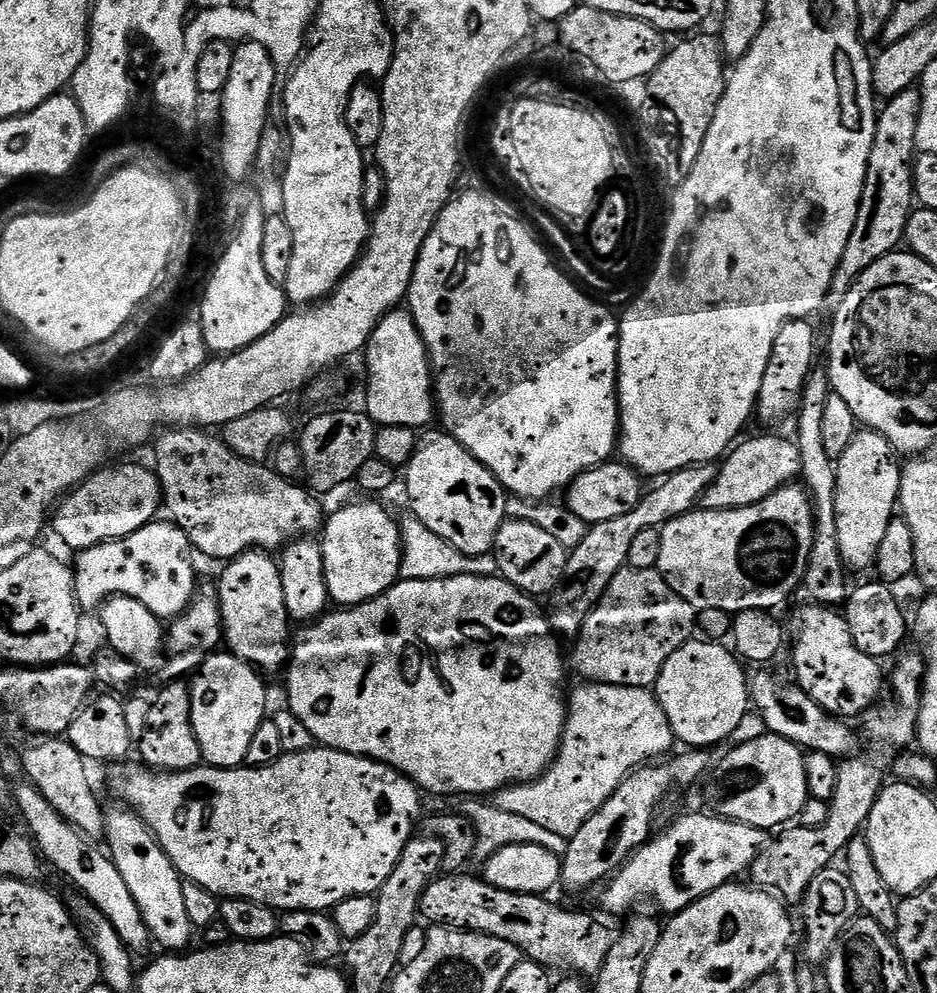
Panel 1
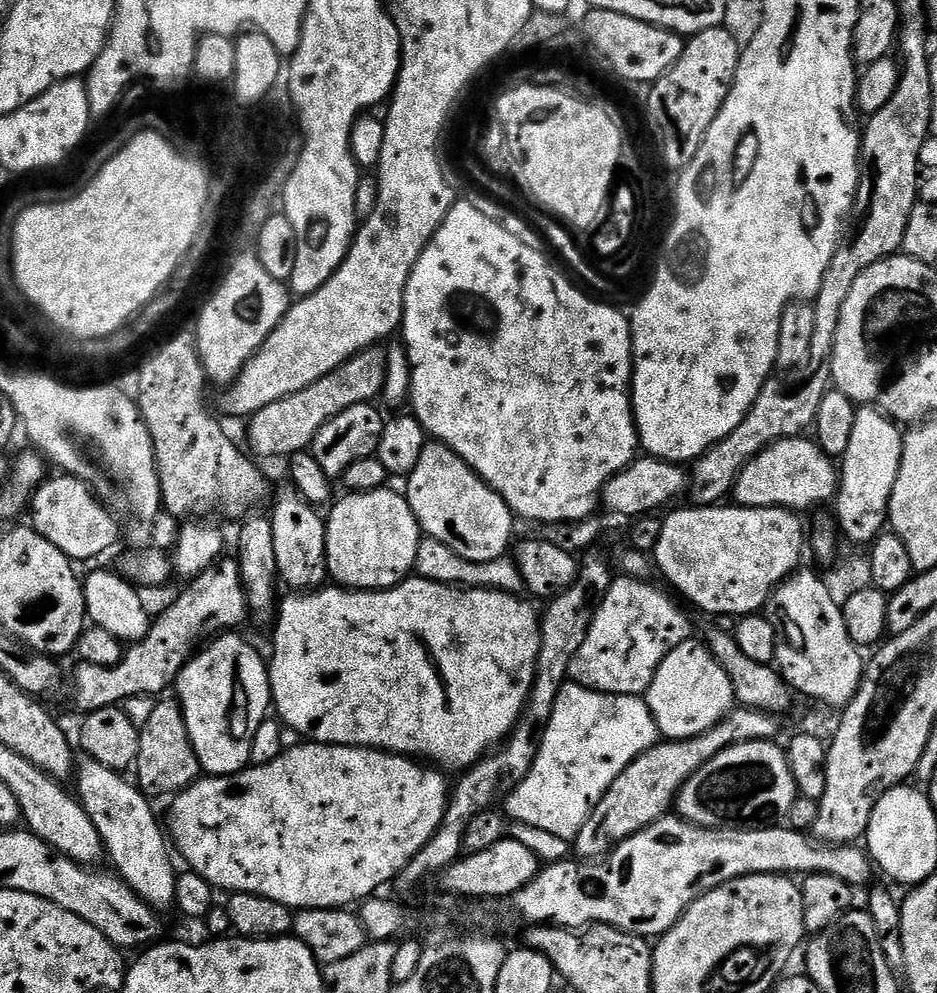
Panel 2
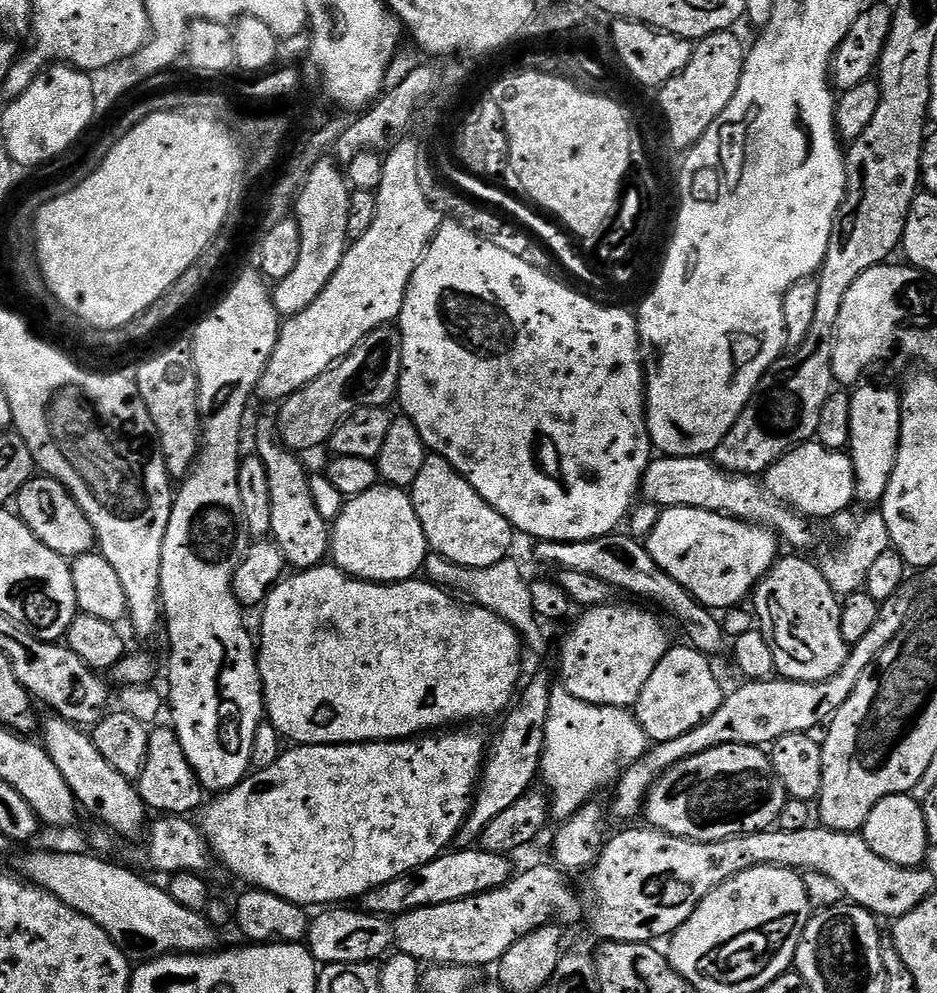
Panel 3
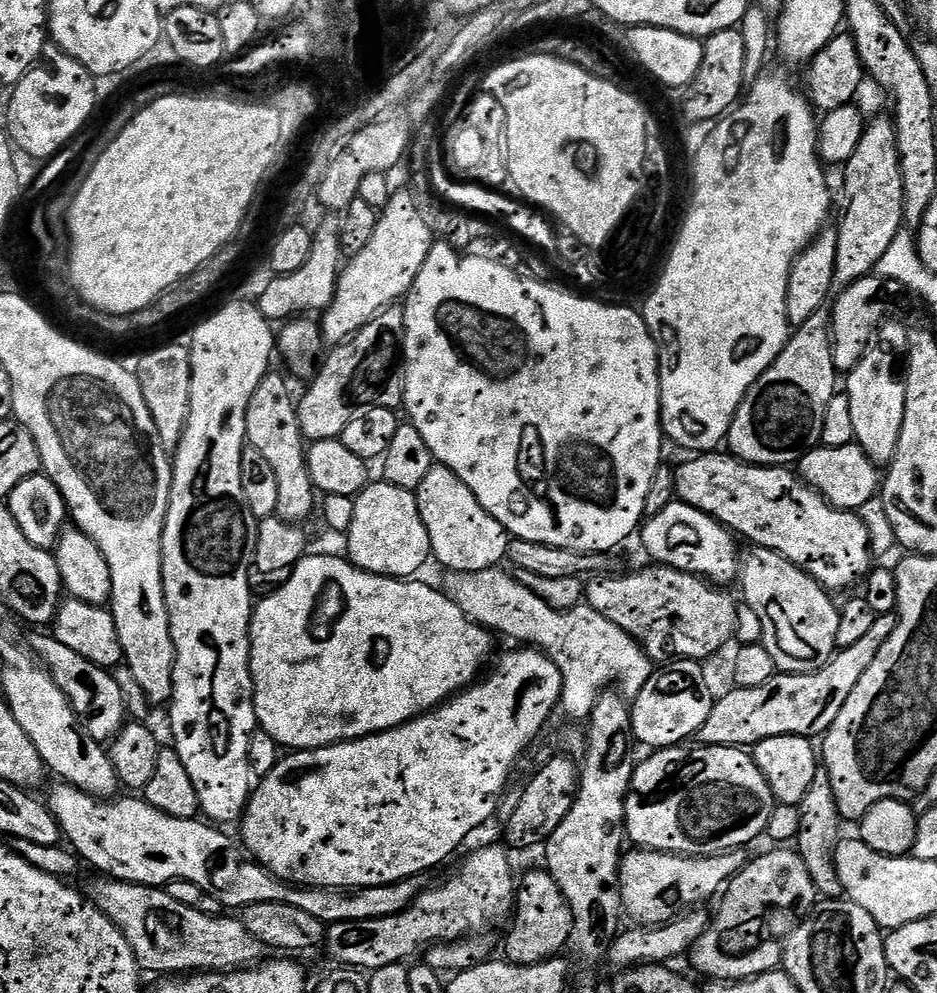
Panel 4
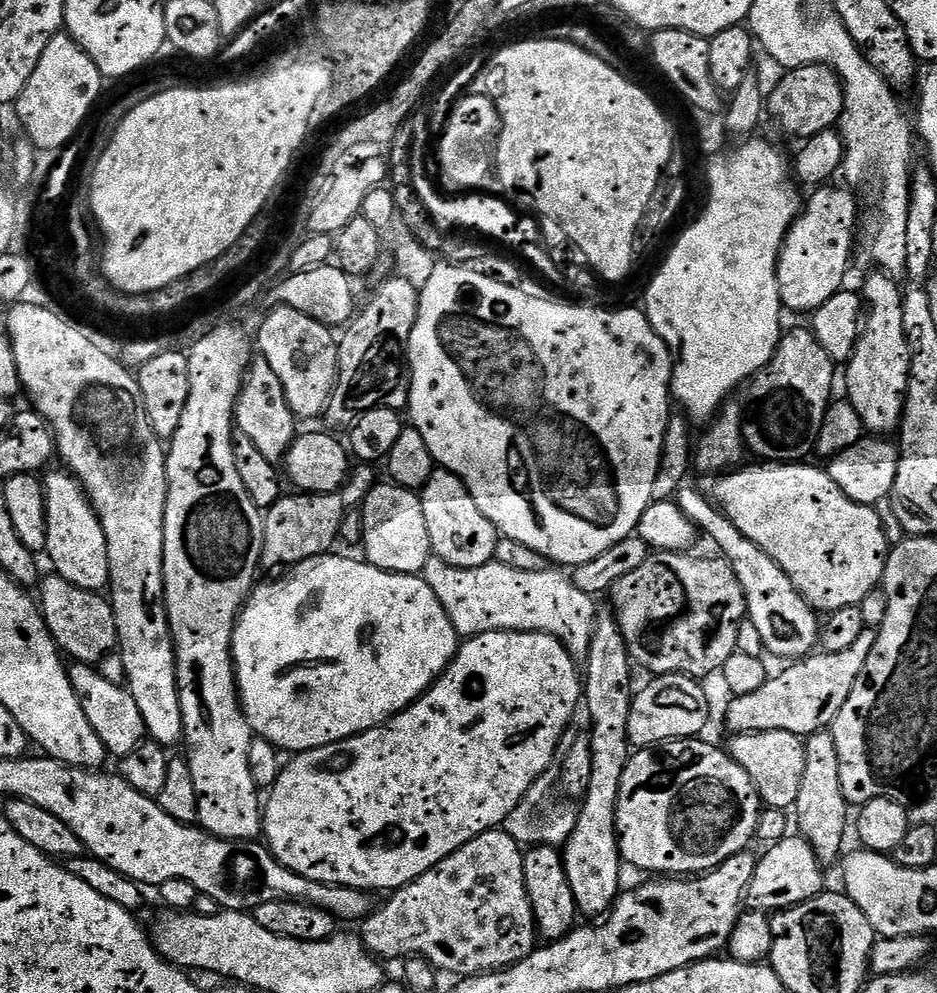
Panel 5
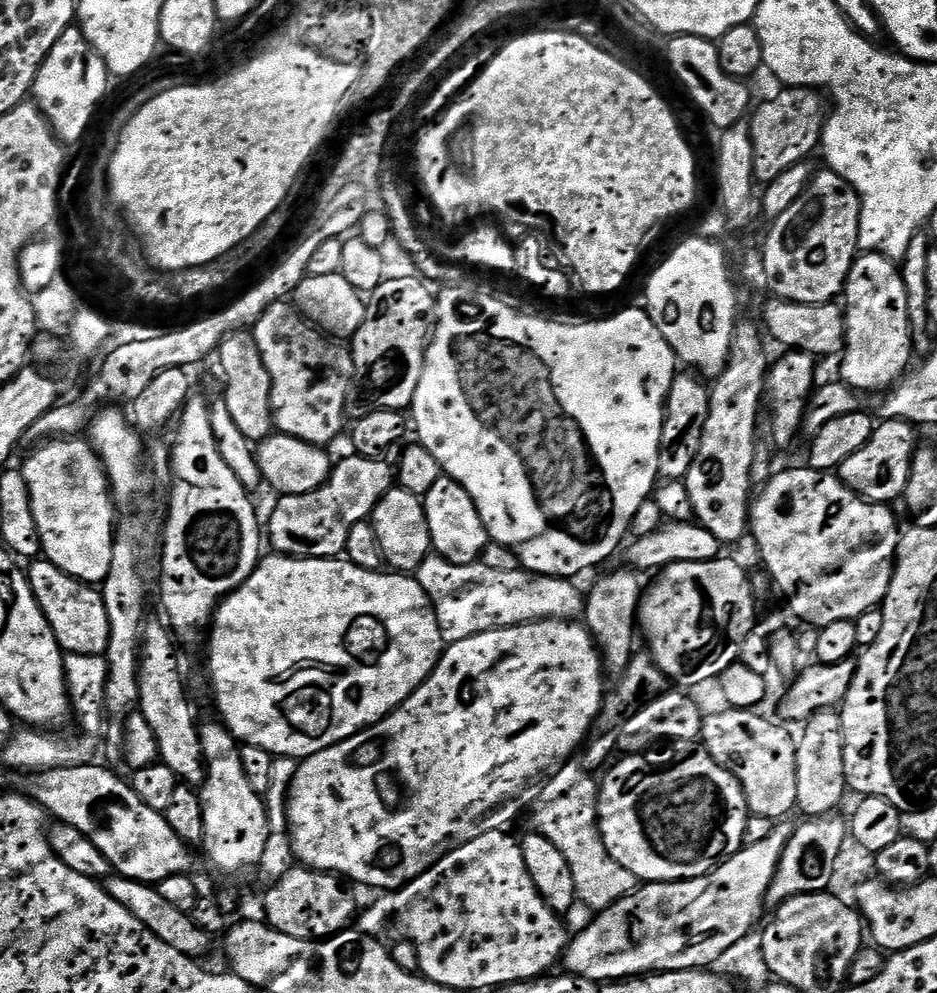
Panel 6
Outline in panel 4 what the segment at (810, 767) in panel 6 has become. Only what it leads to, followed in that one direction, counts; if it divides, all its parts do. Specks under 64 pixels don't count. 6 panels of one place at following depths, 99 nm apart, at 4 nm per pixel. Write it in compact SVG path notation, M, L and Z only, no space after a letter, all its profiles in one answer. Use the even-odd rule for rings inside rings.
M817 771L814 782L810 782L810 790L806 790L806 798L802 798L799 806L802 814L802 830L798 837L798 851L802 862L806 862L806 870L821 897L830 900L841 899L844 896L844 887L836 869L836 845L842 839L840 833L842 817L838 810L838 802L834 802L834 786L830 786L827 772Z

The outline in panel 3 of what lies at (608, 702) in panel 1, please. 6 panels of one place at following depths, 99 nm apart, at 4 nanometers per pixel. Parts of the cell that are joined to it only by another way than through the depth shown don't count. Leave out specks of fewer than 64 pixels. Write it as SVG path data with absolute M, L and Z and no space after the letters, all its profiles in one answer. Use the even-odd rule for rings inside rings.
M562 686L553 687L550 694L550 714L546 718L546 742L544 757L540 763L542 784L550 797L550 812L557 821L570 819L579 808L593 799L592 796L603 784L611 785L617 779L622 766L641 760L648 751L650 741L646 730L638 722L635 711L614 706L598 706L590 702L582 702L582 698L574 698Z

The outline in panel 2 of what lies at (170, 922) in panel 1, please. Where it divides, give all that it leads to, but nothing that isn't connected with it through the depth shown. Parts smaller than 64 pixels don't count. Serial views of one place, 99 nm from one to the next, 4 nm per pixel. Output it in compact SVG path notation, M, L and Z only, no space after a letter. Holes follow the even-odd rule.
M84 758L81 761L74 776L75 791L102 838L107 859L112 859L111 867L149 906L157 910L171 909L176 902L178 872L172 869L172 860L168 857L170 844L161 821L160 824L156 821L153 801L131 779L128 781L127 775L102 766L97 760Z

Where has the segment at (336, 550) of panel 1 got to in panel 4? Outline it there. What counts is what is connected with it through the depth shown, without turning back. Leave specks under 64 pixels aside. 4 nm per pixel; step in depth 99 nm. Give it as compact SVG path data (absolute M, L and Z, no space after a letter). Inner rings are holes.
M387 482L379 483L369 483L368 487L355 497L354 522L350 522L350 530L346 534L346 540L348 540L347 559L364 572L372 572L376 576L415 577L419 573L416 571L432 556L430 534L426 534L426 526L422 526L422 514L418 514L416 493Z

